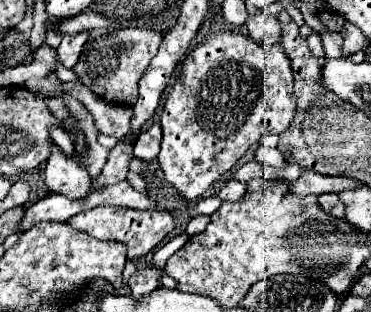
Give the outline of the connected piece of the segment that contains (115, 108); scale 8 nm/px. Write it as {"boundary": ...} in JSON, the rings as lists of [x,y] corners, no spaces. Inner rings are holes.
{"boundary":[[[65,83],[65,91],[81,105],[85,105],[85,109],[93,115],[95,127],[101,135],[113,135],[119,139],[125,137],[125,133],[129,131],[129,119],[133,115],[131,107],[105,103],[83,83]]]}

